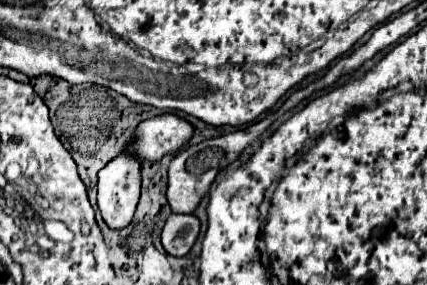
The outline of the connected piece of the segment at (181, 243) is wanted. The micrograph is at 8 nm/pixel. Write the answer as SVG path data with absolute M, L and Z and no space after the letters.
M171 214L161 233L163 248L171 256L185 256L201 232L201 222L195 214Z

